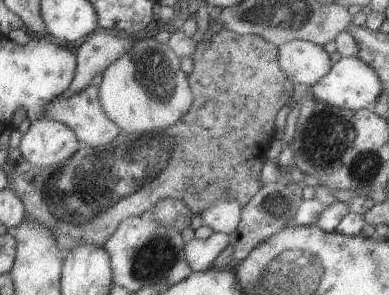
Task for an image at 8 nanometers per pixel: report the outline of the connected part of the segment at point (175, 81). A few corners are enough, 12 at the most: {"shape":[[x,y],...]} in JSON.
{"shape":[[138,35],[102,72],[105,115],[127,133],[191,107],[180,57]]}

